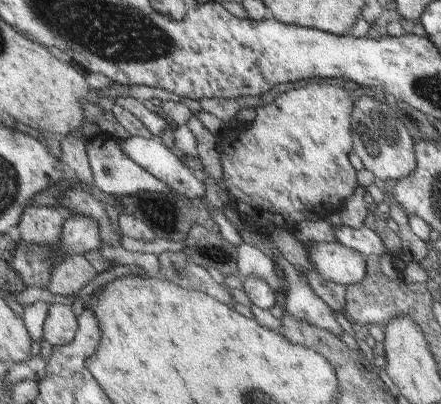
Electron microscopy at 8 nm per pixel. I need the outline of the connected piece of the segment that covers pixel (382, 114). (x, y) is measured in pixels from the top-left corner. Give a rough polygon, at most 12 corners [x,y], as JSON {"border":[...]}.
{"border":[[353,101],[358,157],[378,181],[415,168],[414,141],[390,106]]}

